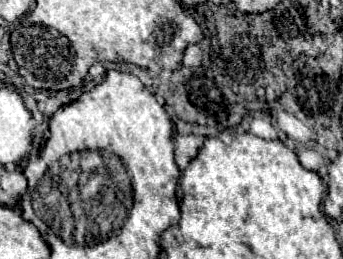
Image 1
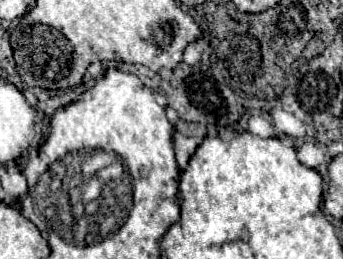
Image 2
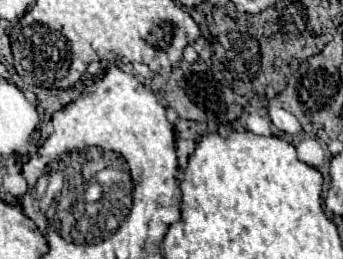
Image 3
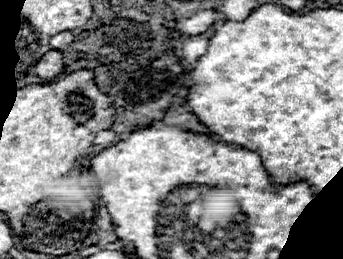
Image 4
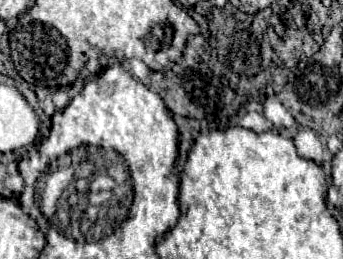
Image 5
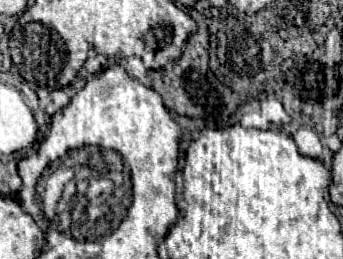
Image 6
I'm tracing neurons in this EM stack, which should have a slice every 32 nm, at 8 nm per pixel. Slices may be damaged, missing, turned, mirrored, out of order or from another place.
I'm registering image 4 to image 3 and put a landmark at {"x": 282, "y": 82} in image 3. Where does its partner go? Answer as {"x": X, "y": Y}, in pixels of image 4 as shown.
{"x": 166, "y": 9}

